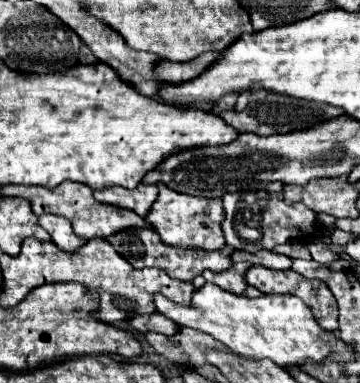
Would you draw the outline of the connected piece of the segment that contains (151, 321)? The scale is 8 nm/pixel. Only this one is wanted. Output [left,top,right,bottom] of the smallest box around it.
[138,313,178,337]

